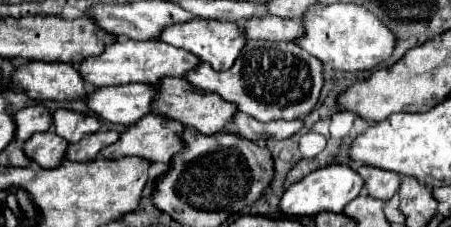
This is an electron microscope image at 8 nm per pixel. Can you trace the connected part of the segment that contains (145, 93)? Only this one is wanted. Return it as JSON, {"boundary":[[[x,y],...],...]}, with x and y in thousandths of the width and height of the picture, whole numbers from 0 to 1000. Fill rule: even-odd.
{"boundary":[[[284,366],[284,374],[248,374],[248,383],[213,383],[204,392],[186,445],[191,471],[244,542],[293,551],[302,524],[333,498],[341,383],[319,366]]]}

